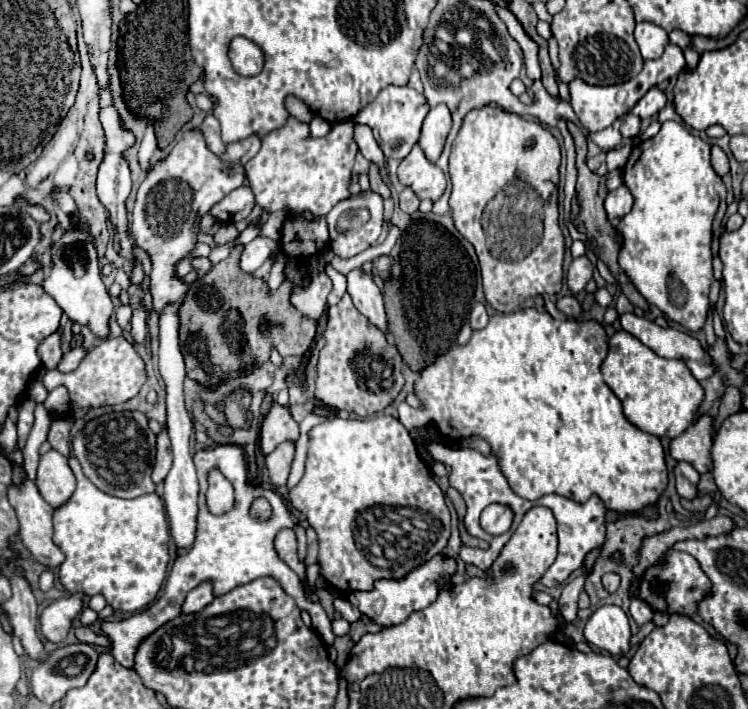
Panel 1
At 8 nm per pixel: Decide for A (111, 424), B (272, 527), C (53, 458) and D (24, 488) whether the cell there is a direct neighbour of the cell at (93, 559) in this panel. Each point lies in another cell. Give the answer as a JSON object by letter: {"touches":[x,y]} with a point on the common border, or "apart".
{"A":{"touches":[101,489]},"B":{"touches":[156,597]},"C":{"touches":[75,486]},"D":{"touches":[55,543]}}

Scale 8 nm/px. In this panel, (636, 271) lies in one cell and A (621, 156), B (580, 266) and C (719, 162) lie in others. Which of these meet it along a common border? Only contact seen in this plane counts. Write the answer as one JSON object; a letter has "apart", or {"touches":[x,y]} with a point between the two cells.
{"A":{"touches":[629,155]},"B":"apart","C":{"touches":[711,164]}}

